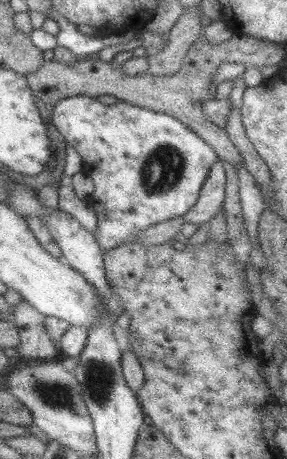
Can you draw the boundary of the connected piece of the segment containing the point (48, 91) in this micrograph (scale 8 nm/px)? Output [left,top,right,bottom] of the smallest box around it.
[24,34,255,168]

